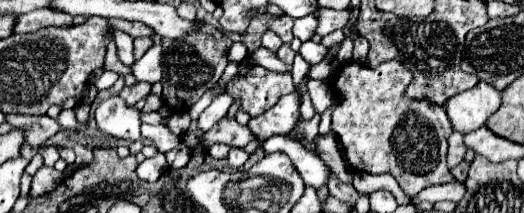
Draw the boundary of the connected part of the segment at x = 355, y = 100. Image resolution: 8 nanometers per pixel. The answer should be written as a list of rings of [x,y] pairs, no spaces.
[[[354,60],[340,64],[336,76],[332,74],[334,94],[338,94],[338,104],[332,110],[332,130],[336,132],[336,136],[340,136],[344,156],[354,170],[368,174],[388,172],[398,180],[400,188],[406,194],[416,196],[420,190],[428,186],[452,182],[454,178],[446,166],[448,138],[444,136],[444,124],[450,124],[446,108],[428,100],[406,98],[404,90],[410,82],[412,82],[410,72],[396,60],[382,62],[378,68],[368,68],[366,64]]]

